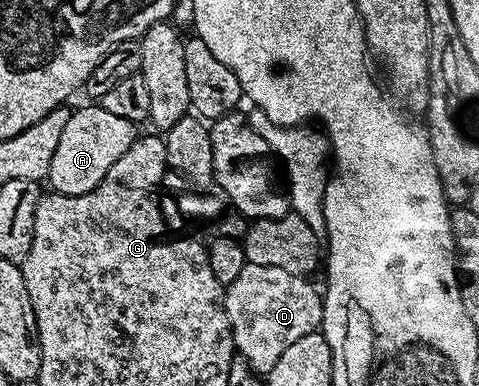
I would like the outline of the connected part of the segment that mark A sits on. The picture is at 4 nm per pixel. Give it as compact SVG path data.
M100 106L77 108L67 121L59 146L51 158L51 170L47 177L48 187L59 194L78 196L87 194L107 178L107 170L127 154L134 140L139 135L138 129L127 118L103 110Z

